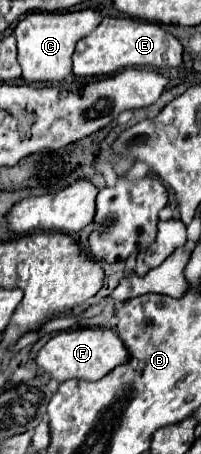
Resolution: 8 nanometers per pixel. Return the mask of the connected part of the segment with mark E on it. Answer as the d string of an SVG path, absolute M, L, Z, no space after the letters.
M103 18L103 22L83 40L77 42L73 54L73 74L75 76L99 76L99 74L115 74L117 70L131 66L179 66L183 58L181 42L159 24L141 22L133 18Z

